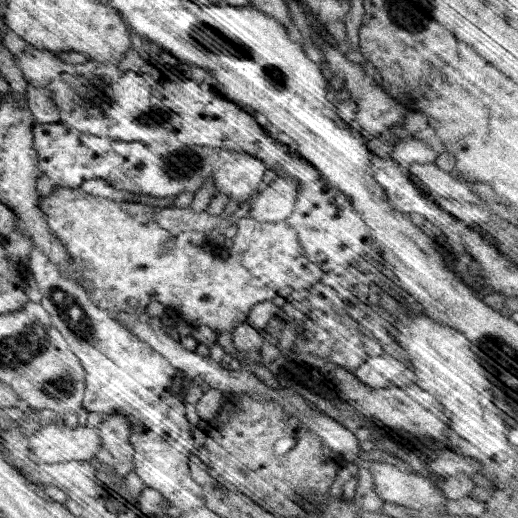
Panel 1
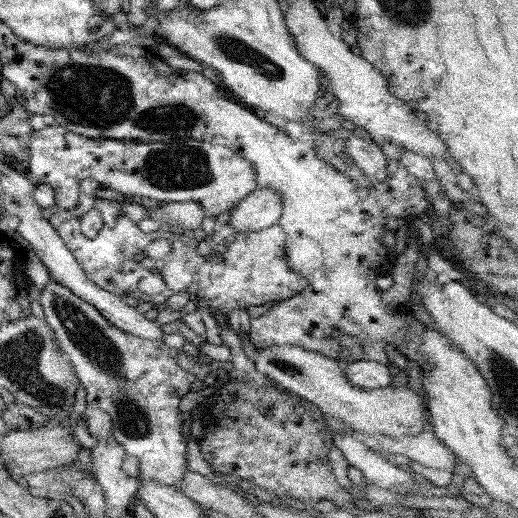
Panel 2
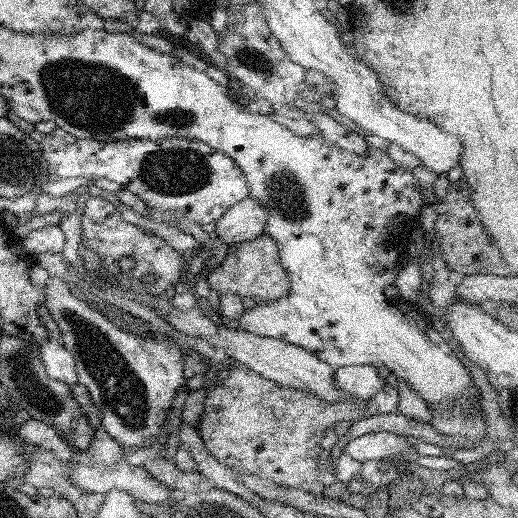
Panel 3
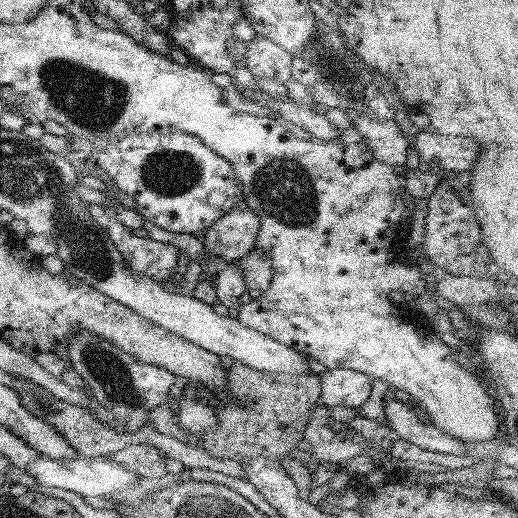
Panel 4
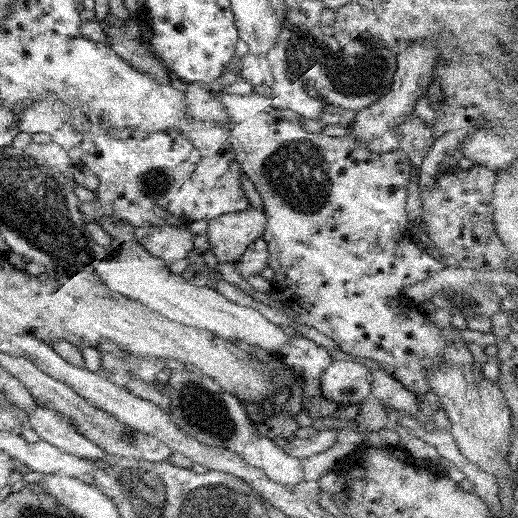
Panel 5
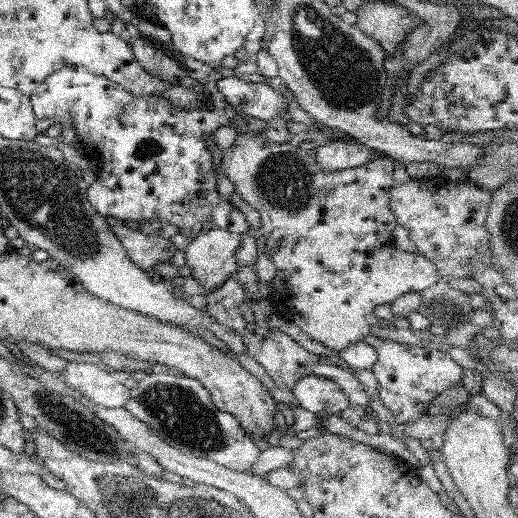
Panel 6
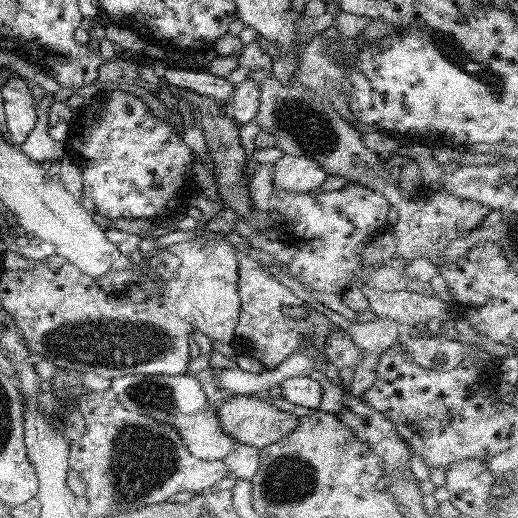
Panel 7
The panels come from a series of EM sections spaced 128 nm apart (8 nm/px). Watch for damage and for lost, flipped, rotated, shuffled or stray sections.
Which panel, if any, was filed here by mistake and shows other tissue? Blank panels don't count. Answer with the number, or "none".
none

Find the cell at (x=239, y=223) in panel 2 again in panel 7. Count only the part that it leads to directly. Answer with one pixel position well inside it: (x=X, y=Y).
(x=66, y=318)

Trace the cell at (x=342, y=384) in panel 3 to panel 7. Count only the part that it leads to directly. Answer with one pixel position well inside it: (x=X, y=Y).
(x=303, y=391)

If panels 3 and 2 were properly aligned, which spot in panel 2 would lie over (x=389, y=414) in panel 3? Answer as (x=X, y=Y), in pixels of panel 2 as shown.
(x=389, y=414)

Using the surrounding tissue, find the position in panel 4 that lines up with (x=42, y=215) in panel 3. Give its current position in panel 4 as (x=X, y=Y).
(x=42, y=215)

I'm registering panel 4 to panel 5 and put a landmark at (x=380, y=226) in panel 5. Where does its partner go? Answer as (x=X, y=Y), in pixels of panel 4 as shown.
(x=367, y=237)

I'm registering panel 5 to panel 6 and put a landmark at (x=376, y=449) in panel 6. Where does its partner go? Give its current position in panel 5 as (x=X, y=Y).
(x=389, y=438)

